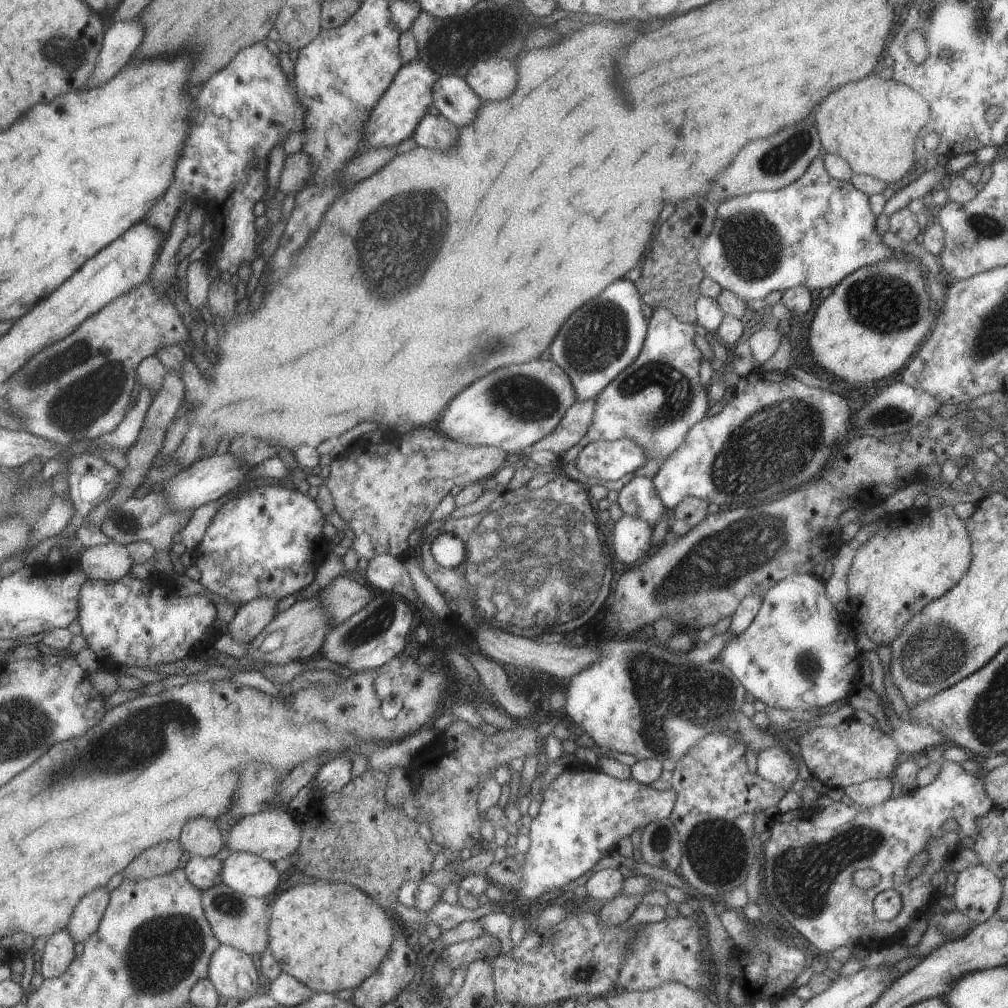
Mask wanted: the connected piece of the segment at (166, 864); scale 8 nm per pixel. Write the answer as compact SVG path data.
M178 839L143 849L121 872L123 879L138 881L177 869L182 848Z

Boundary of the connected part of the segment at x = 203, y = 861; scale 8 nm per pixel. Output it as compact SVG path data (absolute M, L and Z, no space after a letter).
M190 857L183 870L188 881L200 891L222 882L222 862L215 857Z

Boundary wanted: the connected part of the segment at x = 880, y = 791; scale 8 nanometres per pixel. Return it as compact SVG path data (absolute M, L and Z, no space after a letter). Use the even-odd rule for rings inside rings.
M871 779L842 788L844 800L862 807L876 807L882 805L891 796L893 780Z

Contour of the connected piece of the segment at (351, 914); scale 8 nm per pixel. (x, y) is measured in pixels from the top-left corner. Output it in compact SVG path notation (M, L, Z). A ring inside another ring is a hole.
M299 882L279 893L269 910L268 949L279 962L283 973L296 978L314 993L337 993L341 989L357 988L361 981L377 970L393 942L394 928L392 916L349 883Z

